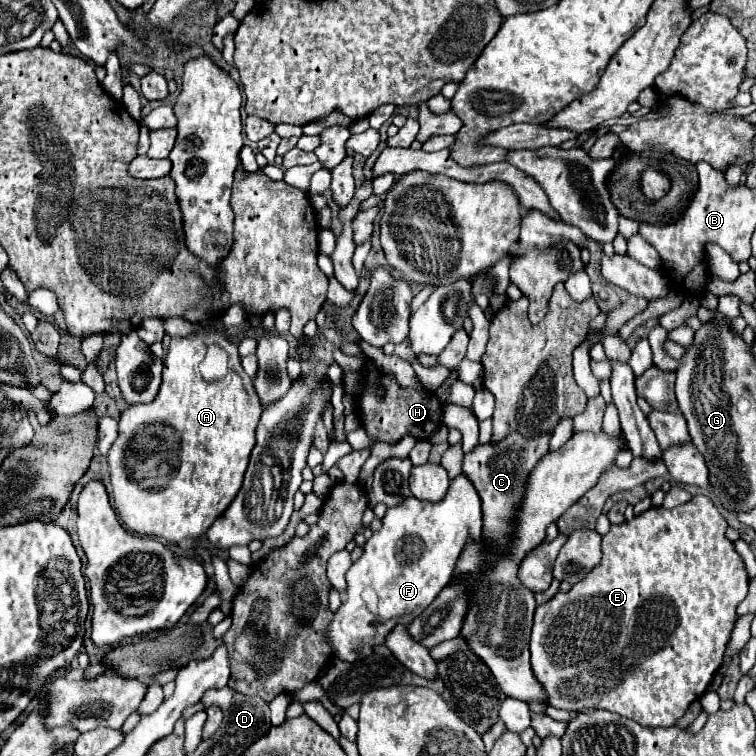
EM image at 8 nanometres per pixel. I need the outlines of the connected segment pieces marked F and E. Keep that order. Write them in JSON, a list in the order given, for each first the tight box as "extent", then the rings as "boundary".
[{"extent":[326,473,480,661],"boundary":[[[464,473],[450,481],[450,489],[442,501],[432,503],[410,497],[390,507],[382,519],[382,527],[366,541],[364,555],[346,573],[346,601],[334,613],[326,633],[334,655],[344,661],[368,657],[374,645],[384,643],[394,625],[410,625],[450,583],[466,543],[470,539],[478,541],[480,531],[480,495]]]},{"extent":[530,495,748,727],"boundary":[[[694,495],[688,503],[682,503],[674,509],[652,507],[642,515],[636,515],[632,521],[624,521],[620,525],[612,525],[610,531],[602,537],[602,561],[596,565],[586,579],[576,583],[568,593],[558,591],[548,603],[536,607],[534,627],[530,637],[530,653],[532,653],[532,669],[536,679],[544,685],[550,705],[566,711],[588,711],[588,709],[606,709],[618,713],[622,717],[634,719],[644,727],[670,727],[674,725],[688,709],[688,705],[700,699],[708,685],[712,683],[718,667],[722,665],[724,649],[730,639],[732,629],[736,627],[738,615],[736,607],[744,601],[748,593],[748,575],[740,553],[734,543],[726,537],[728,523],[716,509],[716,505],[706,495]]]}]

